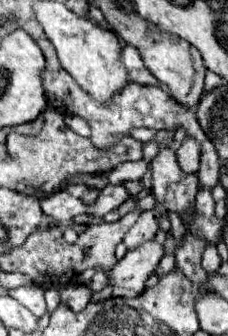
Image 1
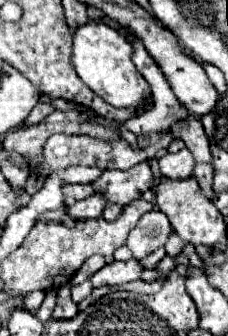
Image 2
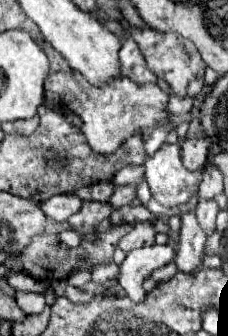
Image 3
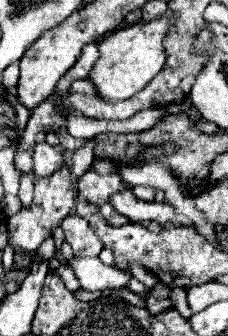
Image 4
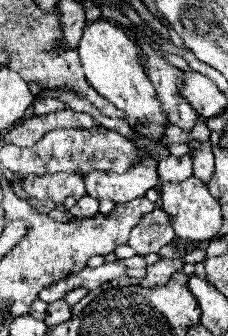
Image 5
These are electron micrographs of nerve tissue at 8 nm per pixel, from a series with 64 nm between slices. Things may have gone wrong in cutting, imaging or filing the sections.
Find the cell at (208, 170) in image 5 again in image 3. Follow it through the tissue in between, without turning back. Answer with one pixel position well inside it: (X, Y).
(206, 211)

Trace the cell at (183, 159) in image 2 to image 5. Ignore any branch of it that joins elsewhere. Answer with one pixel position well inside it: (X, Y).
(171, 169)

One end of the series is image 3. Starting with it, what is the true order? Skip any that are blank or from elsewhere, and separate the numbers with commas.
3, 1, 4, 2, 5

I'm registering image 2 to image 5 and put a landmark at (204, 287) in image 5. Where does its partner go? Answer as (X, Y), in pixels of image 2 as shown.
(203, 286)

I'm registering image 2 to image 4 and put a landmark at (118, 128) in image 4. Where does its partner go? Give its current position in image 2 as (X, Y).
(107, 129)

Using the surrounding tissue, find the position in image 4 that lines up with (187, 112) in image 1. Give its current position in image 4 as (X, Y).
(39, 108)

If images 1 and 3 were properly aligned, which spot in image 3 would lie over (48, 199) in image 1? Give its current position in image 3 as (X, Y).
(47, 198)

